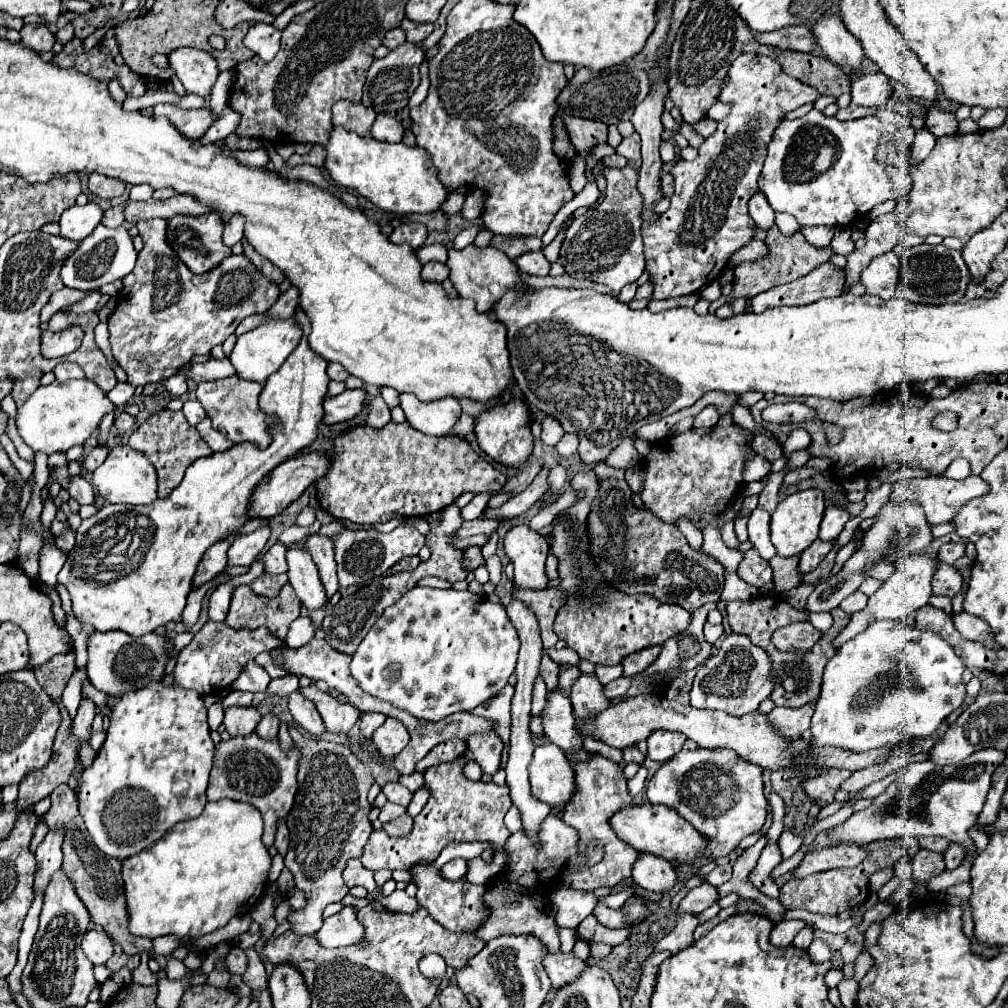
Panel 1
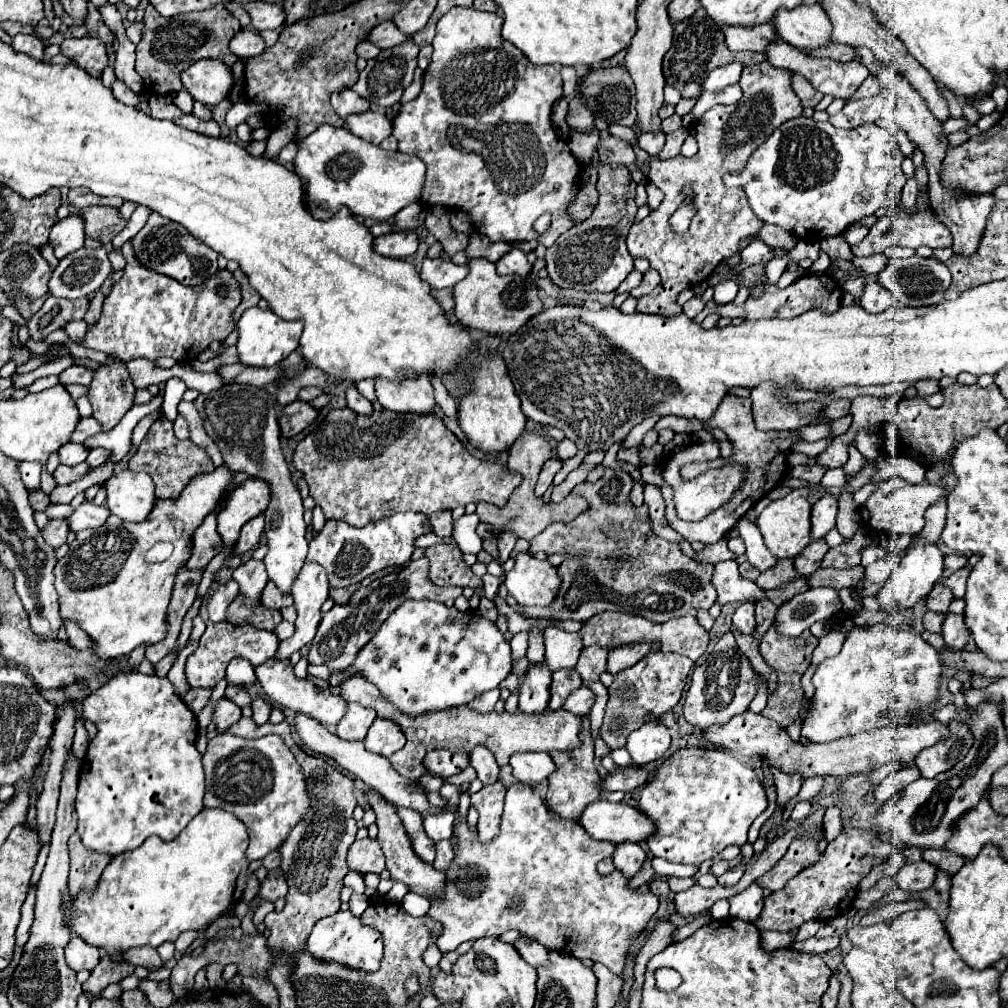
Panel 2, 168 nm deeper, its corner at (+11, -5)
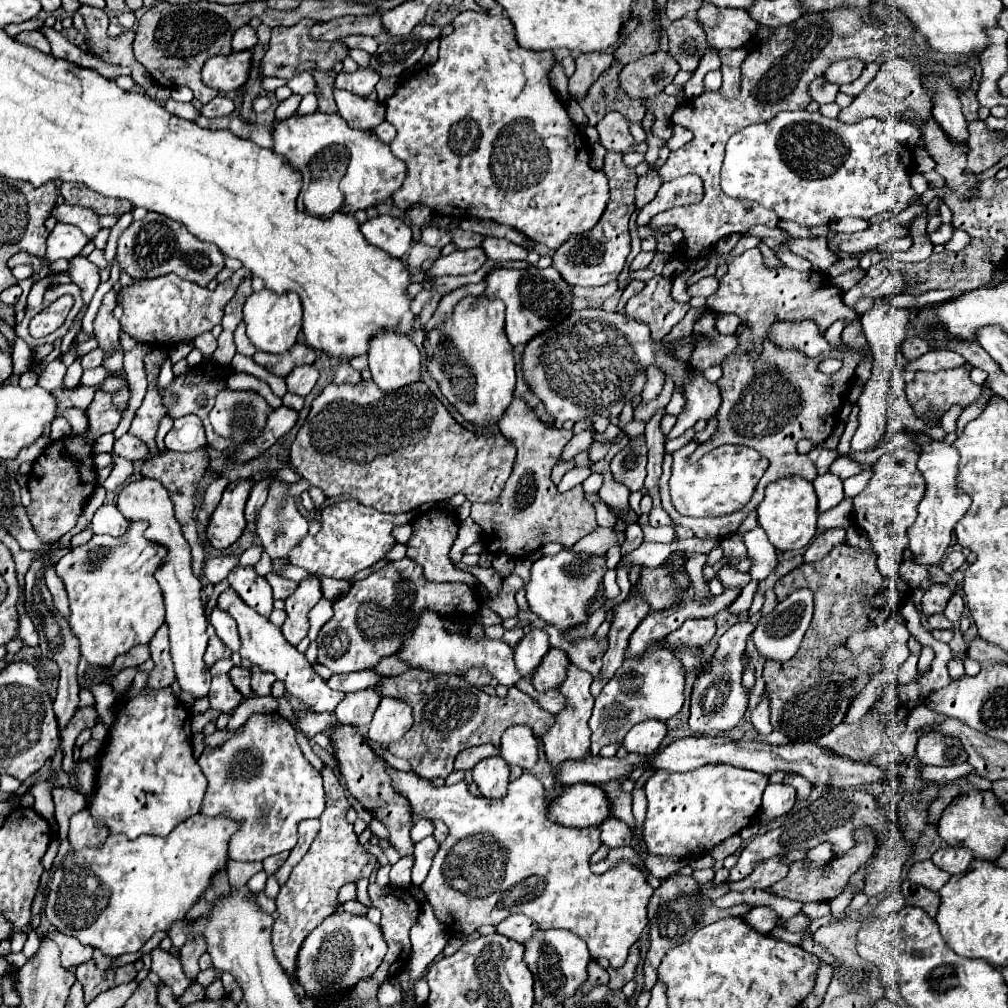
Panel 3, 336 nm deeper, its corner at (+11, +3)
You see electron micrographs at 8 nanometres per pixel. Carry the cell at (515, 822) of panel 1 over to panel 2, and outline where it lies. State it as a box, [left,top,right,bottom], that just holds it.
[469,689,499,713]

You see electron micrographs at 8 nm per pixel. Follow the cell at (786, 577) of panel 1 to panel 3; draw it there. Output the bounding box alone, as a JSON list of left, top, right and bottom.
[729,579,757,621]

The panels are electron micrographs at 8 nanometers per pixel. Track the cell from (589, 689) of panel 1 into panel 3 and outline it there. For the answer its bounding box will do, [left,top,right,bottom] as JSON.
[533,649,569,693]

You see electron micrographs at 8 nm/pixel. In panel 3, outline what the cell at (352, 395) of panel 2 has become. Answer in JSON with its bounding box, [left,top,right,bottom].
[333,363,361,385]

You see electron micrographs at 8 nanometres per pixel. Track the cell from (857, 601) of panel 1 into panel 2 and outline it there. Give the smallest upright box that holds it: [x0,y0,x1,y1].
[801,623,939,743]

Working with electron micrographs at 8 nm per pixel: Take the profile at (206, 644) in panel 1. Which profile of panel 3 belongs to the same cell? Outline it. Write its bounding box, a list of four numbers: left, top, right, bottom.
[203,625,231,667]

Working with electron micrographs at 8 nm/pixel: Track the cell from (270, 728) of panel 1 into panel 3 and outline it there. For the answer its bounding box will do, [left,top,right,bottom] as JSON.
[251,667,275,697]

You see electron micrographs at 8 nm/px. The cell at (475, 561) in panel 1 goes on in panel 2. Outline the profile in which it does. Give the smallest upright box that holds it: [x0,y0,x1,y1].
[425,541,493,609]

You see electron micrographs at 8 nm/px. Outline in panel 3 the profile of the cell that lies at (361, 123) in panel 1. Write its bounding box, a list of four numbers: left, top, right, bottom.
[335,67,379,97]

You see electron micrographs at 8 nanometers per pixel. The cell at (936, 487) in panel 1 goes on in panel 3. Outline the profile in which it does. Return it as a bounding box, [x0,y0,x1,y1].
[853,449,925,579]

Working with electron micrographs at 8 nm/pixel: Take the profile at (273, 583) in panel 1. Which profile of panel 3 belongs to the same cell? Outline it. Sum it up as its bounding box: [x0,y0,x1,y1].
[265,573,297,599]

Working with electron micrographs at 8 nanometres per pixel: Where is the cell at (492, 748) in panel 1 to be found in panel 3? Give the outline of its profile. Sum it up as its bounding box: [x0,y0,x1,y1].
[471,755,509,799]

